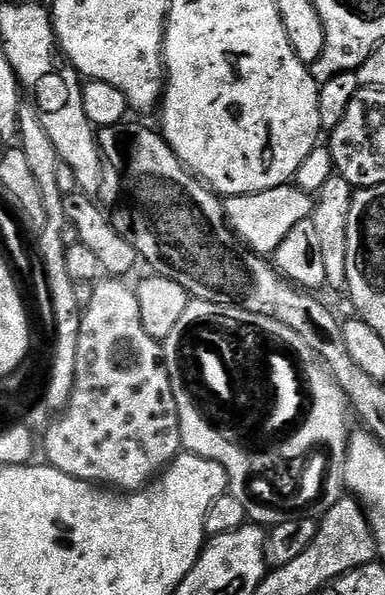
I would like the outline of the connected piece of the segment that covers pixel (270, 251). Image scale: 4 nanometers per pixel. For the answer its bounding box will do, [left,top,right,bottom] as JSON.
[223,184,316,256]

